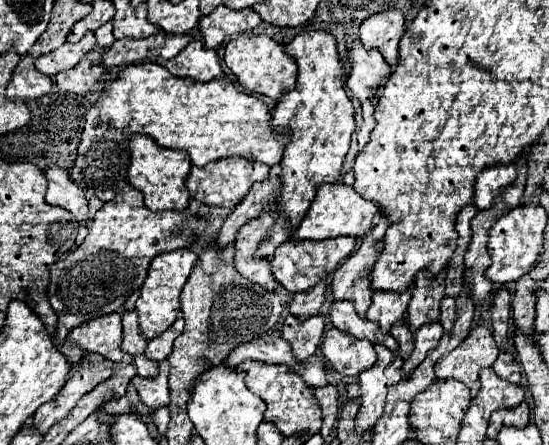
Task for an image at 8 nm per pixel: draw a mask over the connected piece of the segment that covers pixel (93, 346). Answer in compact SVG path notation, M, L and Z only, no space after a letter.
M110 313L106 317L92 319L92 321L86 321L78 327L74 327L68 333L68 341L82 345L90 353L100 353L102 357L106 357L110 361L132 363L132 355L128 355L120 349L122 325L120 325L118 313Z

